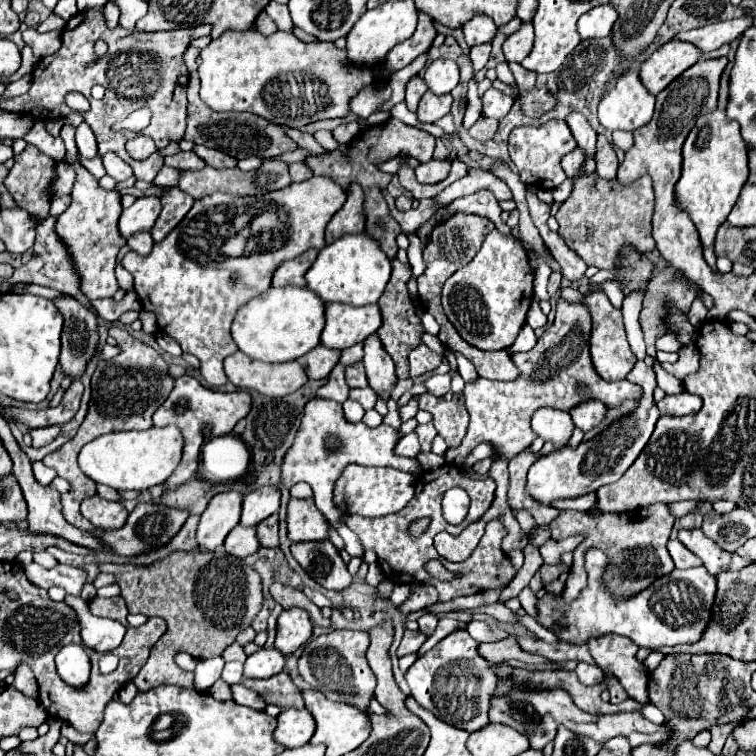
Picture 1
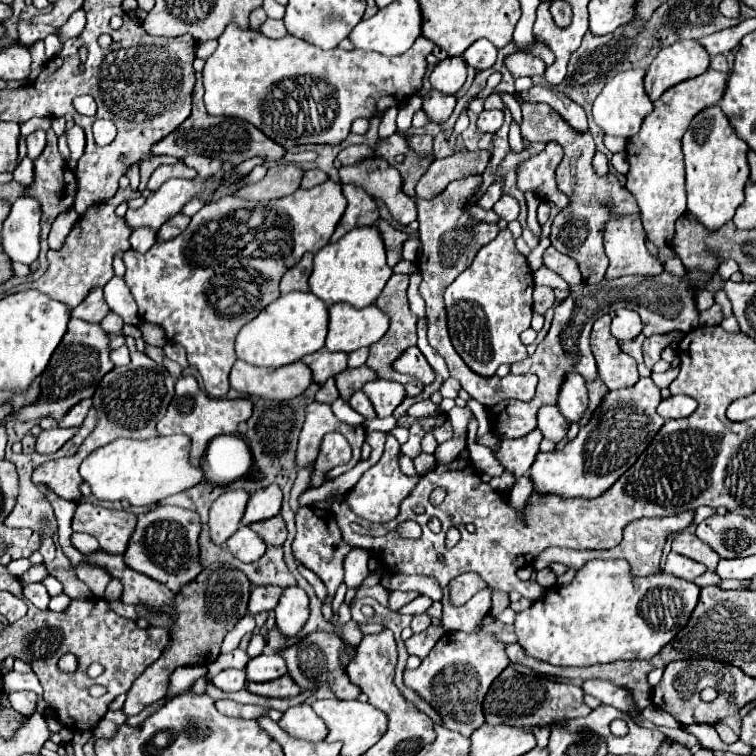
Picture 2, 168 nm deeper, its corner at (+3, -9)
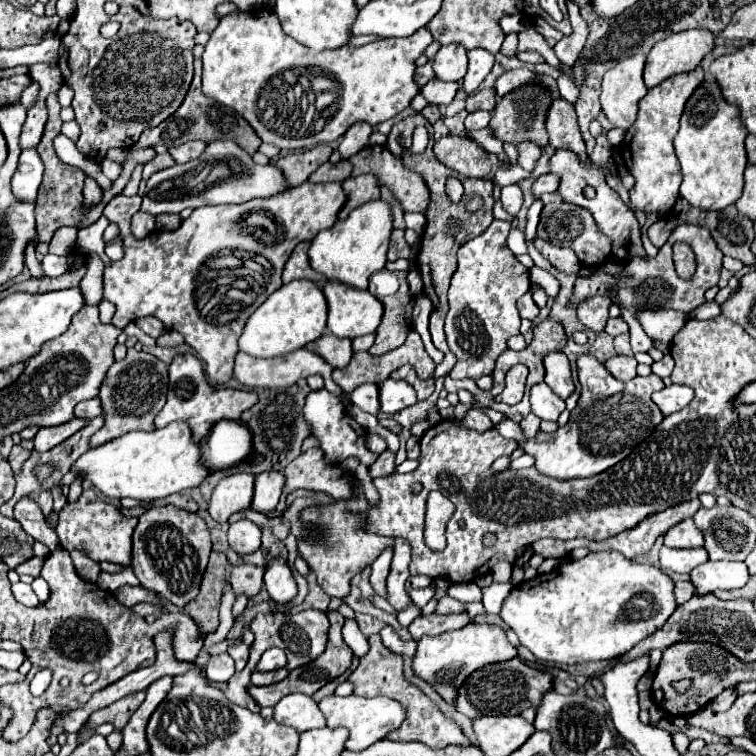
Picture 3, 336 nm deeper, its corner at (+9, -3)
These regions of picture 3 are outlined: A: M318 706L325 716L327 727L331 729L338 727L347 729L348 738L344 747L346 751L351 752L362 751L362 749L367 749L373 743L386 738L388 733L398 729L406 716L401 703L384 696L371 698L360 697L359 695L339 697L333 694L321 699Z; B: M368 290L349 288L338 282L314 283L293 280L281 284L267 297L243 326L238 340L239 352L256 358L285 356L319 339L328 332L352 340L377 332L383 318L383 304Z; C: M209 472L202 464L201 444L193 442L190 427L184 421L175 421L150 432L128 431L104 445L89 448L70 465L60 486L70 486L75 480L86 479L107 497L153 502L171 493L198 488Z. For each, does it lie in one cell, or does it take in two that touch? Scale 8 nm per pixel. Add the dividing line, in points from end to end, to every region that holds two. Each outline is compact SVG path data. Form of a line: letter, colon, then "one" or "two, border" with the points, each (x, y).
A: one
B: two, border (323, 283), (321, 290), (327, 308), (326, 331)
C: one

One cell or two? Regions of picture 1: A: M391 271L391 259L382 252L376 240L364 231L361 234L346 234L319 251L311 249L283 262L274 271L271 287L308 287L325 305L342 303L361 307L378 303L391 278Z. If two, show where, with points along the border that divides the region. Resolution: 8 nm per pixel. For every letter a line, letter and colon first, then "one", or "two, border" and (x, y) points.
A: two, border (319, 251), (311, 266), (305, 272), (304, 278), (307, 286)

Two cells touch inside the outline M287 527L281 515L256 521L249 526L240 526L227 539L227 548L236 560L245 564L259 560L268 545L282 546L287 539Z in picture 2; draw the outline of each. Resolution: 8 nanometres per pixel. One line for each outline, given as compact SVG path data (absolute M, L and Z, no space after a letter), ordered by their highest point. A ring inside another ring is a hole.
M281 515L251 523L249 528L269 546L282 546L287 539L287 527Z
M242 525L227 539L226 544L236 560L245 564L259 560L268 547L255 531L252 531L249 526Z

